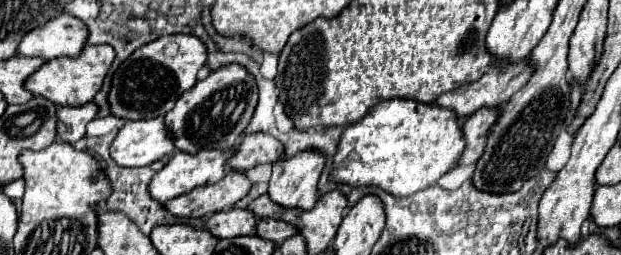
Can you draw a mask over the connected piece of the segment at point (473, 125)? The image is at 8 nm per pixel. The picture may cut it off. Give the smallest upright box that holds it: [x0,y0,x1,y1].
[458,107,500,165]

